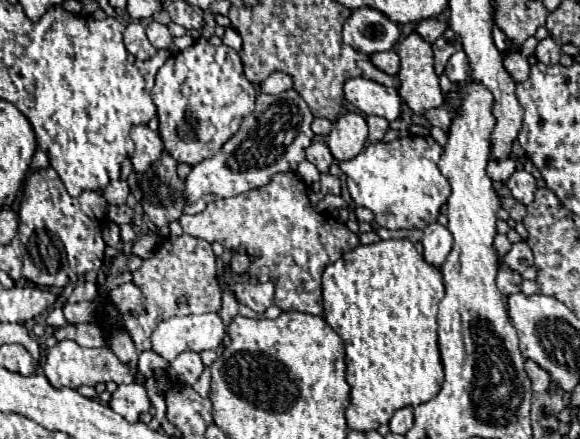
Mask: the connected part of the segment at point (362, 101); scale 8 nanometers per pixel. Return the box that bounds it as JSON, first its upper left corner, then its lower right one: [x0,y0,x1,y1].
[343,78,401,122]

